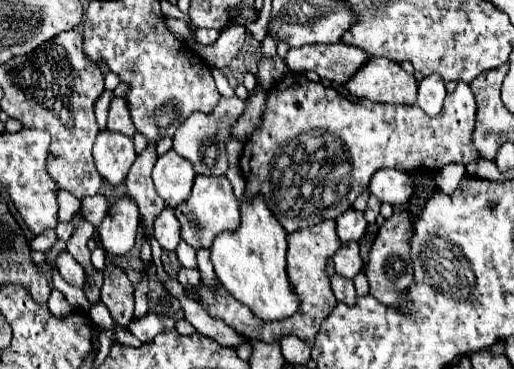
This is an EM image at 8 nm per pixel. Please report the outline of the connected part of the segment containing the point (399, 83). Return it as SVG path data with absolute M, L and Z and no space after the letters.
M372 57L368 59L346 83L346 89L360 97L376 103L414 105L416 103L416 79L406 73L400 63Z

